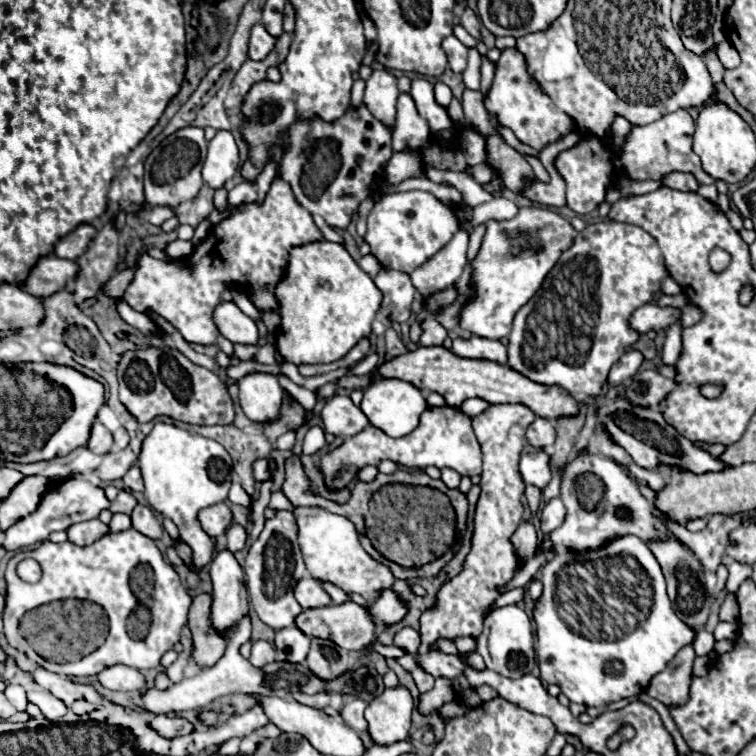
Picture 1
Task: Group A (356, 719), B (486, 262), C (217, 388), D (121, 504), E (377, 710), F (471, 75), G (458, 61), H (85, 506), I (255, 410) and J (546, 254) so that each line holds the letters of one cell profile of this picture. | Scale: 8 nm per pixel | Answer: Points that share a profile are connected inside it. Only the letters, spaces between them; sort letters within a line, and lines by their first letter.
A
B J
C
D
E
F
G
H
I

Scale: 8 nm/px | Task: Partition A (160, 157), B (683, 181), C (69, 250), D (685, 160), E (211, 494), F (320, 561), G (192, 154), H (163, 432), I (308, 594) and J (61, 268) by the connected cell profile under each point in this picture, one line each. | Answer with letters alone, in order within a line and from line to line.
A G
B
C
D
E H
F
I
J

